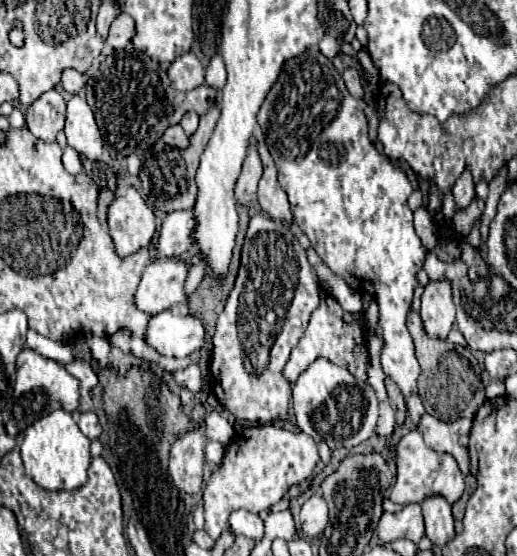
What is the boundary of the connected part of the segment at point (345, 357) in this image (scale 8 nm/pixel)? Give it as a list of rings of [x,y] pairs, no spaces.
[[[324,289],[320,291],[320,303],[318,309],[312,313],[310,323],[298,341],[298,345],[292,349],[288,363],[284,365],[284,379],[294,383],[296,377],[318,357],[324,357],[344,369],[348,369],[358,381],[366,381],[368,373],[368,347],[366,347],[366,337],[364,337],[364,313],[350,313],[344,311],[338,301],[328,295]]]

